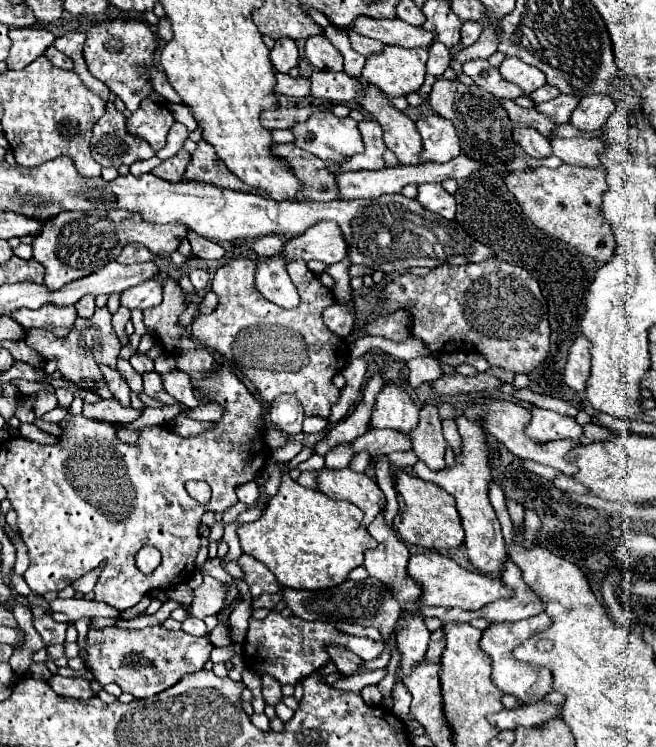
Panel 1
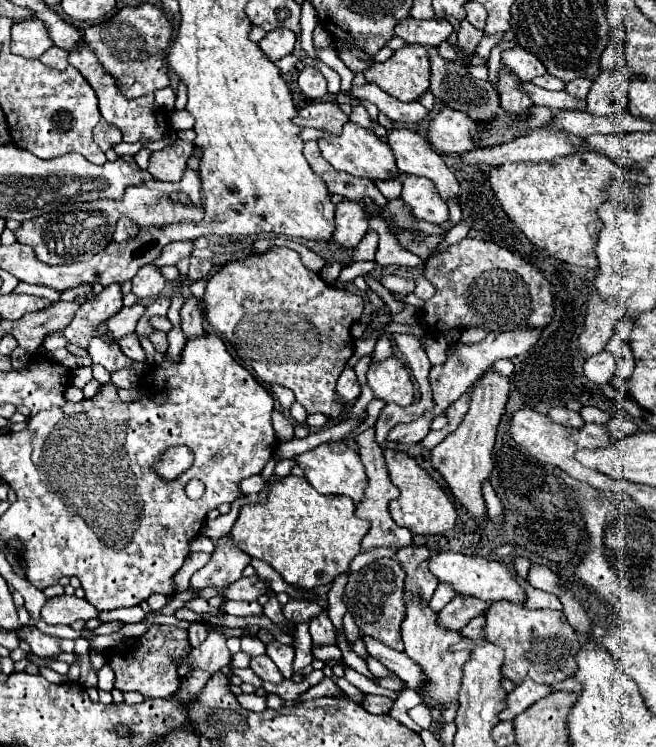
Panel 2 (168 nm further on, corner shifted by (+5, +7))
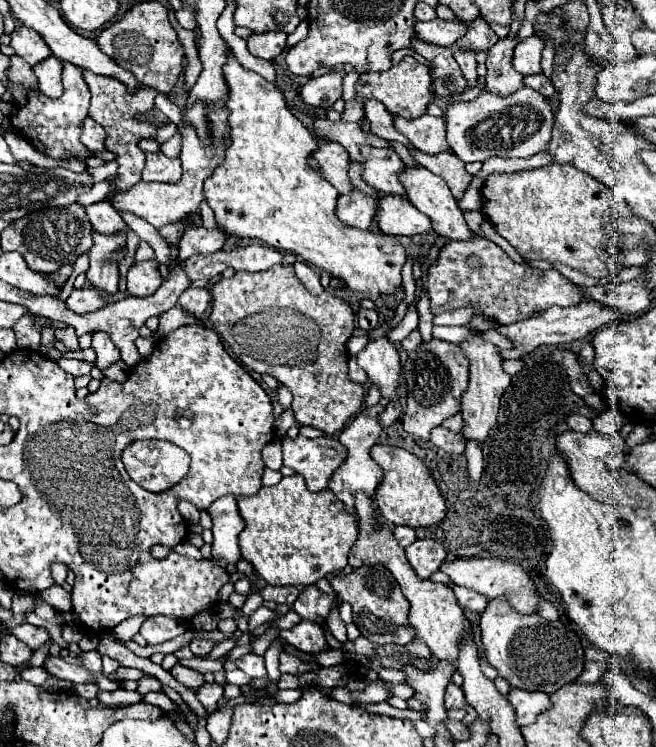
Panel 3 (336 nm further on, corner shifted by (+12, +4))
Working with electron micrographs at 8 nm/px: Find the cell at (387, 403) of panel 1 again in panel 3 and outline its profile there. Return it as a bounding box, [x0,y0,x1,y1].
[358,338,400,402]

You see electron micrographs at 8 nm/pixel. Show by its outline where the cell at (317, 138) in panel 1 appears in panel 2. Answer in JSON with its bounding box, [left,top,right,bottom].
[319,123,399,181]

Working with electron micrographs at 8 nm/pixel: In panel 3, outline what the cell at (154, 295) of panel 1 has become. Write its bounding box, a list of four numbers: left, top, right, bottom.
[128,260,162,296]

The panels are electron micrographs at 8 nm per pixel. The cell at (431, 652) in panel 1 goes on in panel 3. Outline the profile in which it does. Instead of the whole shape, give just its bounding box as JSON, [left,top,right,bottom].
[452,586,488,614]

